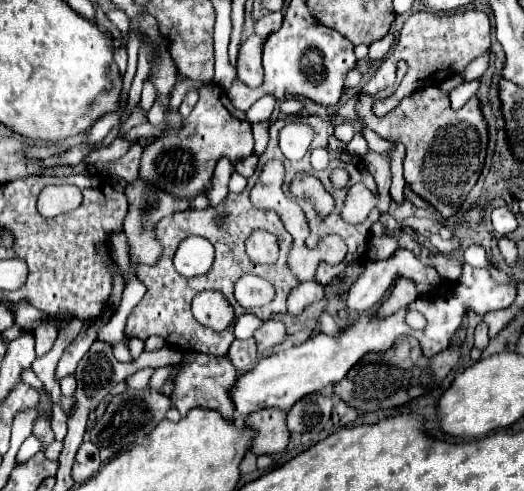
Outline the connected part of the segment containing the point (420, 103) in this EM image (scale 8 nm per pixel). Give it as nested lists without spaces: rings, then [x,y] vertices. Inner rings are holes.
[[[427,86],[427,88],[415,90],[391,114],[387,114],[383,118],[377,118],[371,112],[373,100],[375,98],[371,94],[361,92],[359,100],[355,104],[355,112],[357,112],[359,120],[363,122],[363,126],[371,128],[381,138],[403,142],[405,148],[407,148],[407,156],[405,156],[405,182],[411,188],[411,192],[417,194],[419,198],[423,198],[425,202],[429,202],[435,210],[439,210],[439,214],[445,220],[455,216],[461,210],[469,190],[475,186],[475,182],[477,182],[477,178],[479,178],[479,174],[483,170],[483,164],[485,164],[489,130],[487,130],[487,120],[485,120],[483,112],[481,112],[479,98],[471,98],[461,110],[453,110],[451,104],[449,104],[449,94],[445,90],[441,90],[439,86]]]

